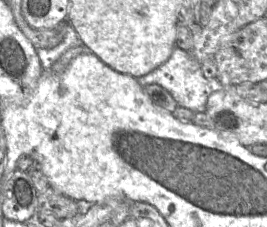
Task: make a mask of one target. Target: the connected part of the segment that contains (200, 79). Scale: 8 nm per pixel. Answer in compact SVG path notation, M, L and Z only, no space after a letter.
M175 46L169 59L157 69L137 79L141 86L158 84L165 88L176 100L180 107L194 113L205 112L208 97L214 90L215 84L204 77L201 64L187 51Z

